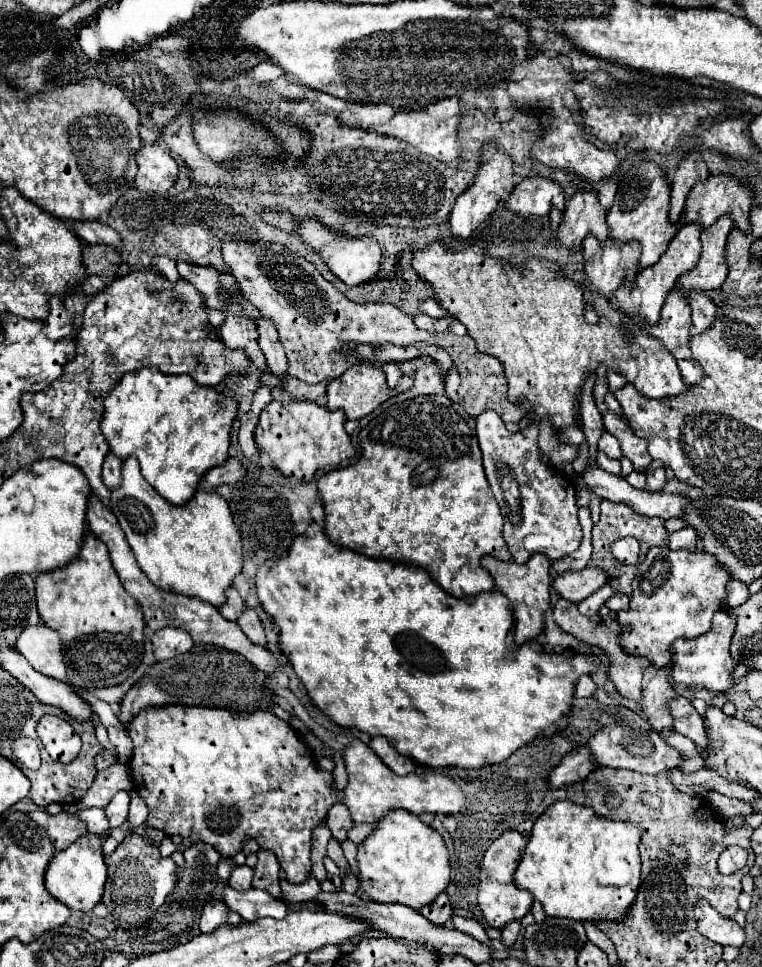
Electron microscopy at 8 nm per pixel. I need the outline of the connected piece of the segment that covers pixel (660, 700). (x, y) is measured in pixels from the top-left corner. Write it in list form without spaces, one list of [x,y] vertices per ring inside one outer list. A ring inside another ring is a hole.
[[[649,666],[643,674],[643,700],[641,708],[651,722],[655,732],[665,732],[667,728],[673,728],[673,718],[667,710],[667,692],[675,692],[669,682],[669,666],[667,668],[655,668]]]

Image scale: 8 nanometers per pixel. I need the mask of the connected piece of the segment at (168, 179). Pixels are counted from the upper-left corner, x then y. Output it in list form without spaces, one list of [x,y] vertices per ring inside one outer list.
[[[143,144],[139,148],[139,154],[137,154],[137,166],[139,166],[139,170],[137,170],[137,176],[135,176],[135,188],[143,190],[143,192],[159,192],[159,194],[163,194],[177,180],[179,166],[171,158],[171,154],[165,148],[161,148],[159,144]]]

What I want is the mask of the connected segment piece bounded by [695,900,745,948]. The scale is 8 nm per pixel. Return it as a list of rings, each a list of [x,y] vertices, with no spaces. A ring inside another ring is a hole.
[[[707,900],[695,902],[695,920],[697,920],[699,932],[721,946],[739,948],[745,940],[743,928],[735,920],[725,918],[717,910],[713,910],[713,906]]]

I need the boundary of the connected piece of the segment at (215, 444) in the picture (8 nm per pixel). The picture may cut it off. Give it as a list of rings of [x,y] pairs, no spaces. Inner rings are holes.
[[[141,368],[127,372],[115,388],[109,390],[101,432],[115,456],[121,460],[137,456],[143,478],[165,500],[181,506],[197,492],[203,476],[211,486],[243,478],[243,464],[237,458],[229,458],[229,436],[237,410],[239,402],[235,398],[221,394],[211,386],[199,386],[191,376],[175,376],[155,368]]]

